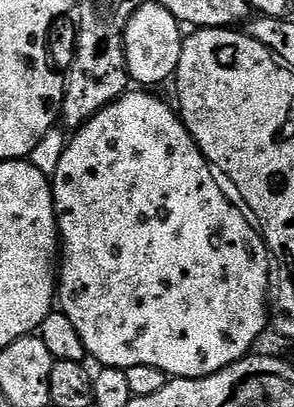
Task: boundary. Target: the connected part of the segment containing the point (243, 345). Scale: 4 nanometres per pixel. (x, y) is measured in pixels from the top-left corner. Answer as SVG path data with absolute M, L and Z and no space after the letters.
M129 90L121 98L105 106L89 123L72 135L75 137L59 156L55 176L53 172L55 218L61 241L57 304L69 318L69 322L77 326L77 334L81 334L81 342L87 355L92 361L96 360L96 365L124 370L133 366L157 366L157 370L164 372L168 378L196 380L202 376L212 376L225 366L242 360L254 349L251 347L258 342L259 335L269 328L269 289L273 284L273 257L267 250L267 241L249 219L248 213L238 203L231 204L230 198L223 193L216 169L205 159L203 151L189 134L183 124L183 117L172 105L170 108L161 97L154 96L151 92L154 91Z

